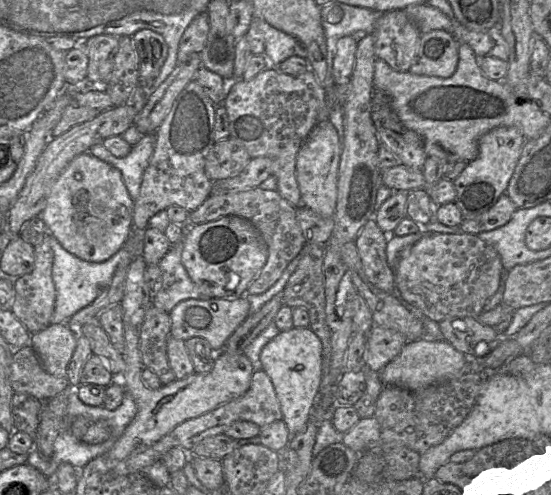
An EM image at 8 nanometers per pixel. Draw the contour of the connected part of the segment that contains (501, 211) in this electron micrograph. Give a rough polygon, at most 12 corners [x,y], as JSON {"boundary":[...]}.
{"boundary":[[507,194],[460,231],[478,235],[507,224],[517,207]]}

